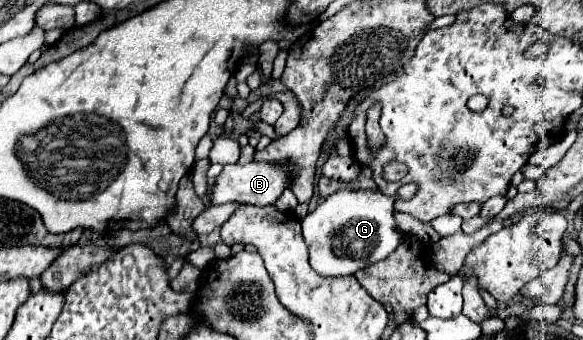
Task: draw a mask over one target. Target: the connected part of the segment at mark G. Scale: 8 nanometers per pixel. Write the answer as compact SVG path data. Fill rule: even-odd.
M336 191L302 219L302 229L310 265L324 277L354 275L358 269L386 259L404 241L404 233L394 221L394 197L382 191Z

